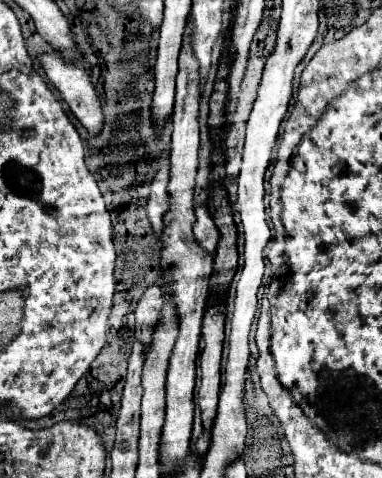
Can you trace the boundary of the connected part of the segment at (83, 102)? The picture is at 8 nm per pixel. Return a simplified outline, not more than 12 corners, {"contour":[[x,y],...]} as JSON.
{"contour":[[60,52],[38,56],[48,80],[90,132],[102,108],[90,72]]}

